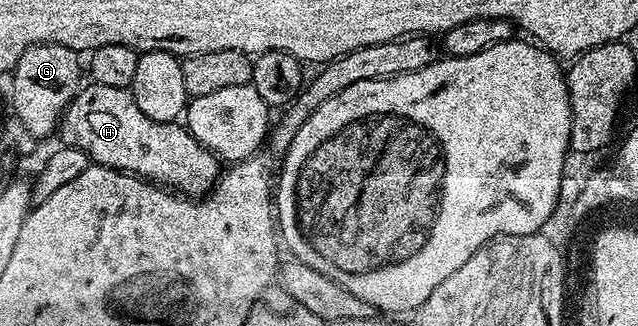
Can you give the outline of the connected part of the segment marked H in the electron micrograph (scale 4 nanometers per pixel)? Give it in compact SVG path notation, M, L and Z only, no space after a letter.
M96 83L78 89L61 114L60 133L60 144L79 147L89 155L90 162L134 173L193 199L206 196L223 172L217 154L201 143L184 124L151 119L139 111L139 103L135 103L129 89Z

